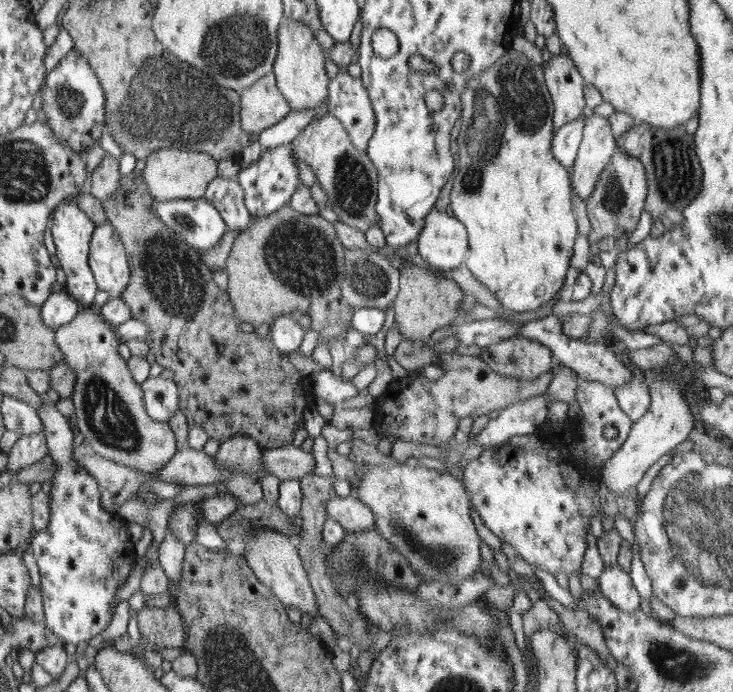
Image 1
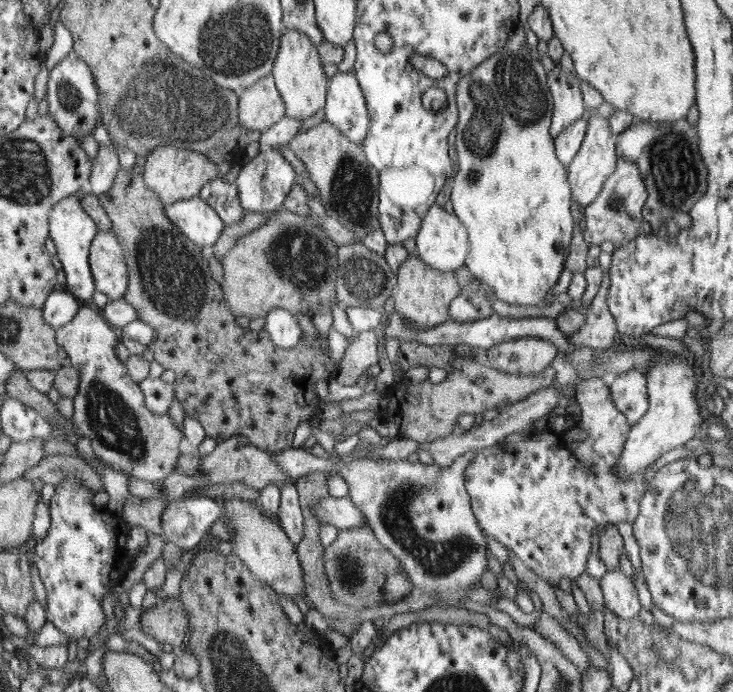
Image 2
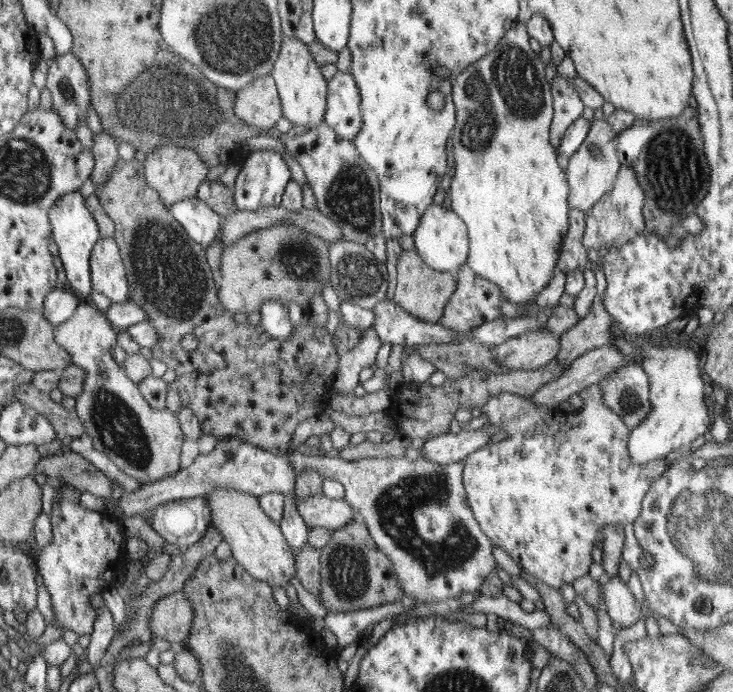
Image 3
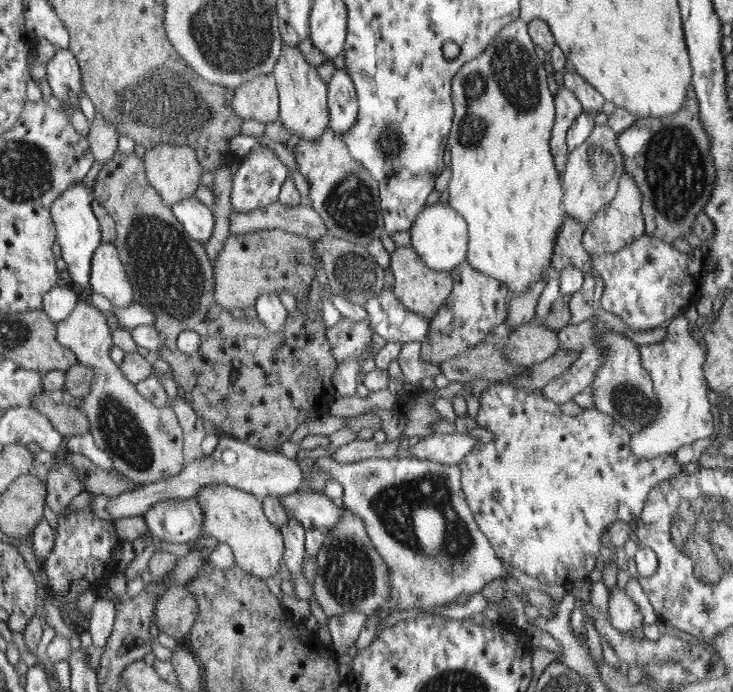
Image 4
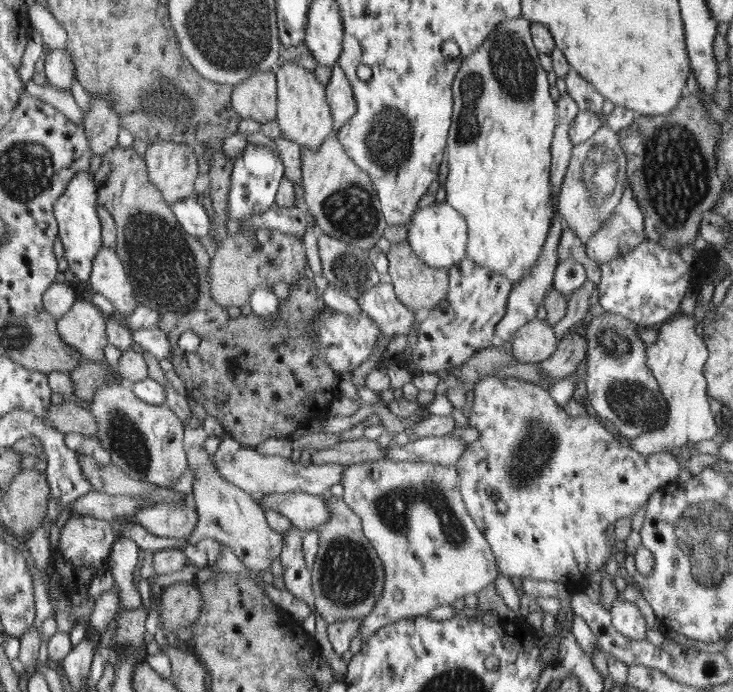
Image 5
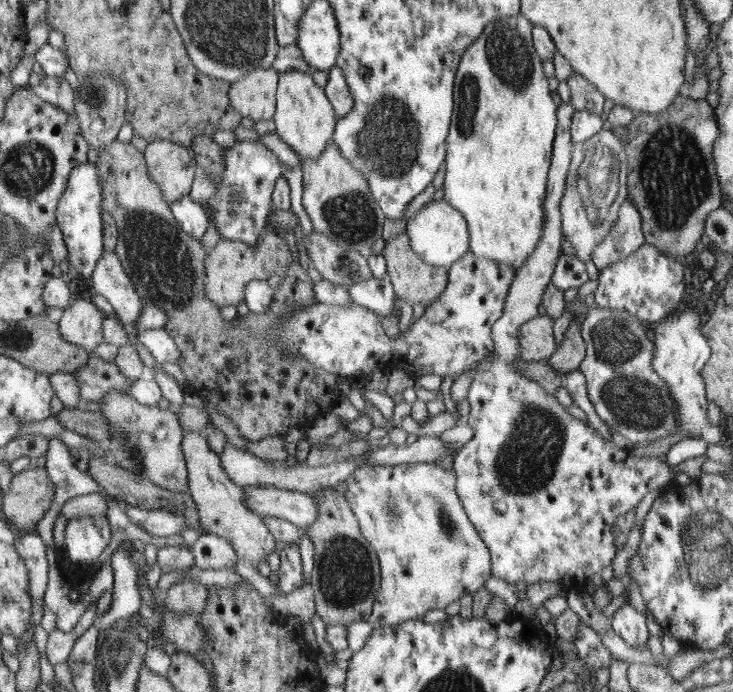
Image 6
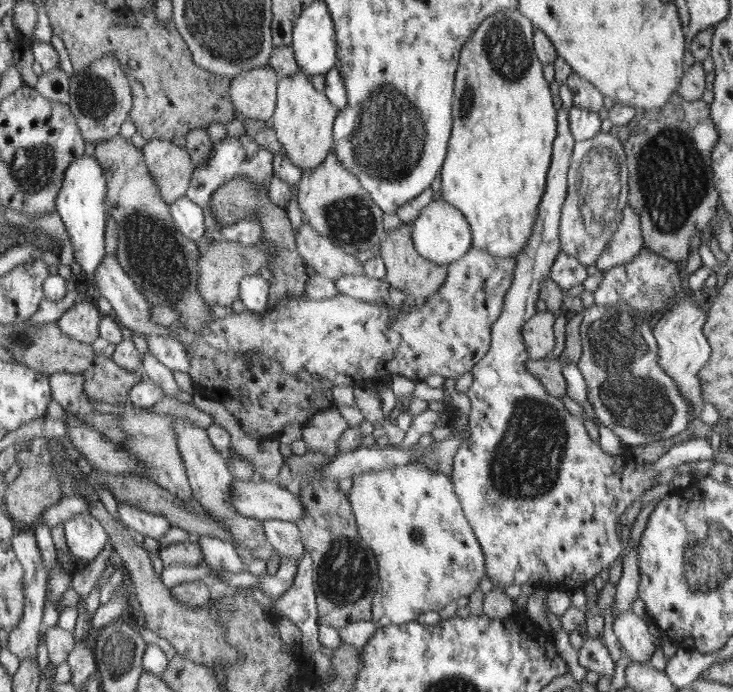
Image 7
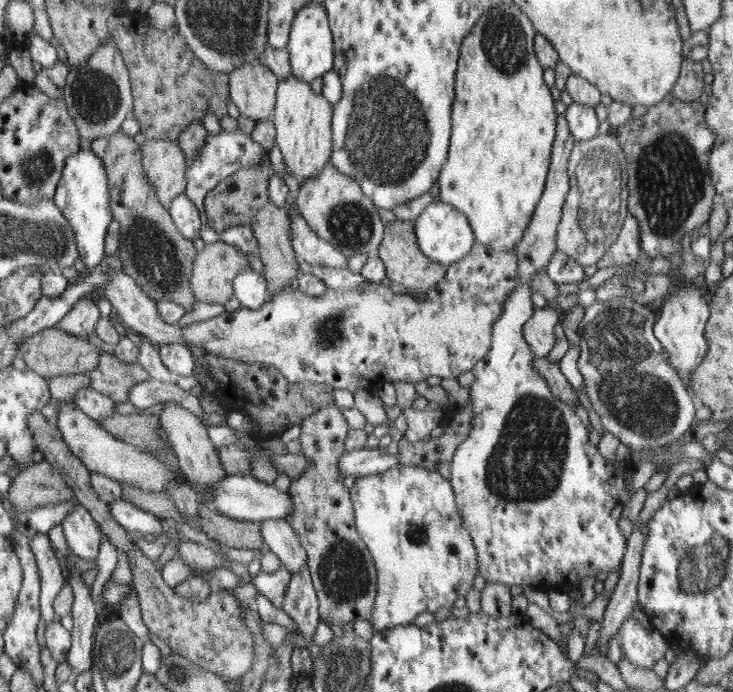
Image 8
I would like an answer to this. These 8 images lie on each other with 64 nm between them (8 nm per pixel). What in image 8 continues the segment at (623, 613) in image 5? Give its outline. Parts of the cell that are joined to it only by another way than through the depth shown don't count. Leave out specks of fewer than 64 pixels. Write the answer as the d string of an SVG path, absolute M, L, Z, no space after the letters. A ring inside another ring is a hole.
M628 616L618 630L618 639L624 651L624 657L636 667L654 668L655 664L665 658L665 652L670 647L662 636L646 630L640 622L634 620L634 616Z

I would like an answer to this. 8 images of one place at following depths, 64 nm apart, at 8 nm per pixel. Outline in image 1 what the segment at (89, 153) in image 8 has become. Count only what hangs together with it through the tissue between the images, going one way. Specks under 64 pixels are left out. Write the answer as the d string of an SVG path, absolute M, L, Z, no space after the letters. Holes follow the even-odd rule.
M75 198L64 201L64 204L60 204L60 207L52 213L50 232L52 232L56 247L56 256L67 276L64 290L80 302L81 307L85 308L89 307L90 302L94 300L94 294L96 294L95 276L92 276L92 272L90 272L90 238L92 238L96 227L95 221L79 207Z

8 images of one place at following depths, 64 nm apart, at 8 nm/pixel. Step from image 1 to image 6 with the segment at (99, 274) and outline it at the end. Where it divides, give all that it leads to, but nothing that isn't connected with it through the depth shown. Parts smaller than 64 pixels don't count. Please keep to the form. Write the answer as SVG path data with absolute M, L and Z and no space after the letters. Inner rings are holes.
M115 251L103 252L91 279L94 292L104 296L112 304L113 315L123 325L132 324L136 329L141 330L136 322L142 314L144 302L136 292L130 277L124 272Z

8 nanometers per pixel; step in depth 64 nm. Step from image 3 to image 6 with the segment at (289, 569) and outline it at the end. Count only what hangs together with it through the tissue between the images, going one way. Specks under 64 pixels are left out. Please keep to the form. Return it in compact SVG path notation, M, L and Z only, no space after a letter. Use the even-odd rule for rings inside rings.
M184 432L182 443L183 452L186 456L187 479L190 481L189 492L199 509L200 527L180 531L180 536L188 545L200 535L212 534L220 536L236 549L239 560L250 562L257 566L272 551L279 551L276 536L266 526L264 517L258 513L251 512L244 504L244 490L240 485L227 475L226 469L220 455L213 452L209 446L209 440L198 432Z

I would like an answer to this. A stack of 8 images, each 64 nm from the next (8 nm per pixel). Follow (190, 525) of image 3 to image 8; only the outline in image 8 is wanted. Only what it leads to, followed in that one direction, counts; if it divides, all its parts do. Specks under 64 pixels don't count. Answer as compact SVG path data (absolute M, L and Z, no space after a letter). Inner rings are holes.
M118 499L108 505L111 516L130 533L134 531L144 535L152 533L152 535L158 536L163 532L156 516L138 509L134 504L130 504L124 499Z

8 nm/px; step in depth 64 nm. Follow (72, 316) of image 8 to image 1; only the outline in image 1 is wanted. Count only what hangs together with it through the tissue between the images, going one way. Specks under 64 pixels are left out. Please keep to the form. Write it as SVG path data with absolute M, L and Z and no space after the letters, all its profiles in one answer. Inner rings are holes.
M81 307L79 313L64 326L56 330L56 344L63 351L63 361L76 374L75 390L71 398L76 407L76 427L87 443L98 455L117 464L130 466L144 474L158 474L177 454L176 434L169 422L153 420L146 410L142 386L131 376L131 369L118 354L118 338L112 326L94 314L90 308Z

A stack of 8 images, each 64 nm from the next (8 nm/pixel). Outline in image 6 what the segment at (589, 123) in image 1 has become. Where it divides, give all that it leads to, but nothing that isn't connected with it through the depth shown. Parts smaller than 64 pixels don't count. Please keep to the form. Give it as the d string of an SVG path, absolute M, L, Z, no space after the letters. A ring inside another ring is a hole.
M601 129L592 138L573 146L560 212L563 238L574 244L572 248L576 250L576 257L583 263L592 260L596 244L600 244L614 226L620 206L627 200L626 162L624 145L611 129Z

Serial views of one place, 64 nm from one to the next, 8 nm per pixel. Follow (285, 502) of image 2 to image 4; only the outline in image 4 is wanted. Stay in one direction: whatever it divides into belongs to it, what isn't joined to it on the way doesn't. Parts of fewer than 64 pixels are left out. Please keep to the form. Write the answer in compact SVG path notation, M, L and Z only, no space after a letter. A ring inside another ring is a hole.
M293 519L282 527L283 540L286 544L285 561L292 574L292 586L300 600L310 600L313 594L312 585L304 575L305 529Z

